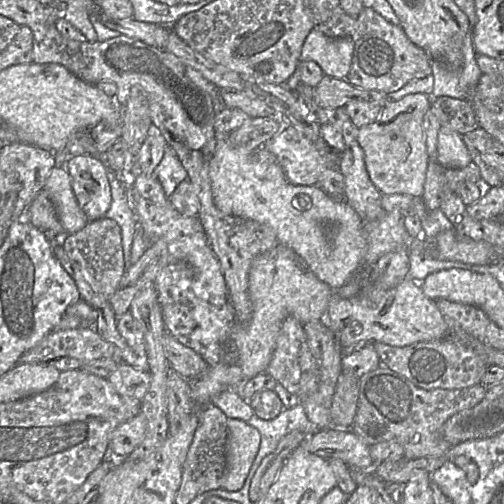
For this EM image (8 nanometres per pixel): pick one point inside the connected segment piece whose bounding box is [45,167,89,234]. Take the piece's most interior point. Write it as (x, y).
(58, 187)

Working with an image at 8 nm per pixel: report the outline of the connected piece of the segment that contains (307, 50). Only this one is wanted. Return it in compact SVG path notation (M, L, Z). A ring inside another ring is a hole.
M313 29L303 43L300 60L316 62L329 77L346 79L353 54L354 42L350 36L331 38Z

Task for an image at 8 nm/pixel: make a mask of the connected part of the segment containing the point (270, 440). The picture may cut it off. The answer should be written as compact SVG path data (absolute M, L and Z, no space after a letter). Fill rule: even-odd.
M302 404L284 409L273 420L263 420L253 415L248 424L255 427L261 435L257 460L253 463L248 474L248 477L252 478L256 471L259 470L262 460L276 450L279 442L285 436L292 432L303 432L306 435L312 436L320 431L318 426L308 419Z

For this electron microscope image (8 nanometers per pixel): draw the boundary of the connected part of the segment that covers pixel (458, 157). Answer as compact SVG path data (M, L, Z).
M441 125L435 160L446 168L464 168L472 162L472 157L462 135Z

